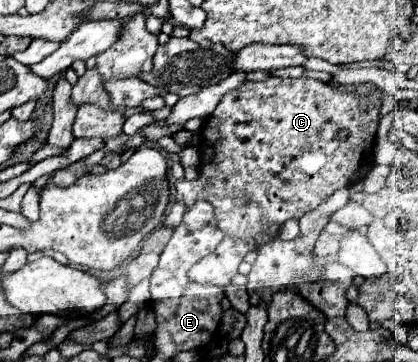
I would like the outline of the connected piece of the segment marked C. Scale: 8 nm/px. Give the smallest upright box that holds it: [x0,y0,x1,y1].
[178,78,384,284]

